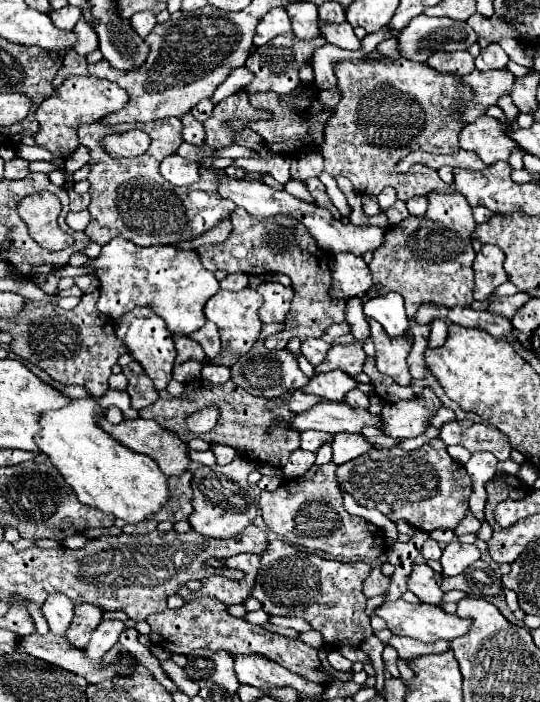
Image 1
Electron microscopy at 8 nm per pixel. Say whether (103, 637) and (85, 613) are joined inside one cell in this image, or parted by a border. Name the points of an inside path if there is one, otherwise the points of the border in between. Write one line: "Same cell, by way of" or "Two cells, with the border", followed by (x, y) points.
Two cells, with the border (83, 650), (84, 646), (87, 645), (87, 643), (90, 641), (90, 636), (95, 632), (95, 629), (98, 629), (98, 626), (102, 622)

